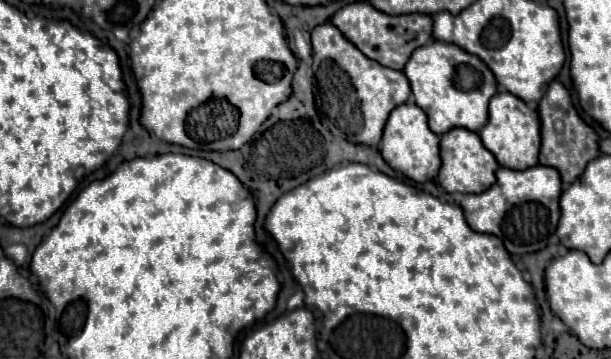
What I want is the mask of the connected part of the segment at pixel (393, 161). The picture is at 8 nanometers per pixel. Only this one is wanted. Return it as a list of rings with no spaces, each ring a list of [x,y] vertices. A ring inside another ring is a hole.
[[[406,102],[392,110],[392,114],[384,126],[384,134],[378,144],[378,150],[392,170],[398,170],[406,178],[422,184],[422,182],[430,182],[438,176],[438,170],[440,170],[438,144],[440,144],[440,136],[436,136],[428,128],[426,114],[414,102]]]

